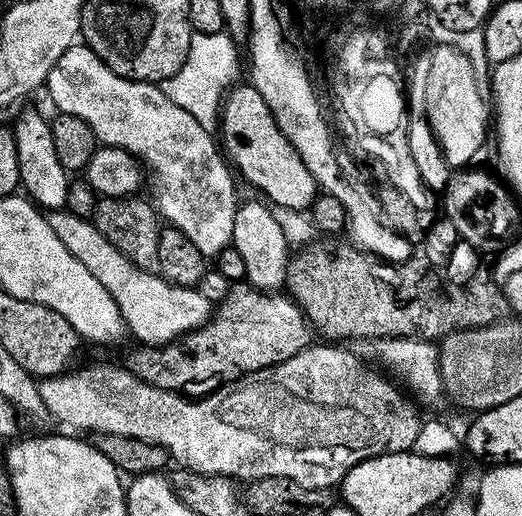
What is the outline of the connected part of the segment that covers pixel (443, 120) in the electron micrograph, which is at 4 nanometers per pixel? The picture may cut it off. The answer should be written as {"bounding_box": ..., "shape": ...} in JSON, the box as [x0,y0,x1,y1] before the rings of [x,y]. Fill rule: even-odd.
{"bounding_box":[426,45,488,169],"shape":[[[440,45],[433,50],[430,81],[427,82],[426,105],[428,123],[444,151],[446,162],[452,169],[460,169],[480,151],[484,134],[488,131],[488,111],[476,84],[476,71],[472,63],[460,51]]]}

